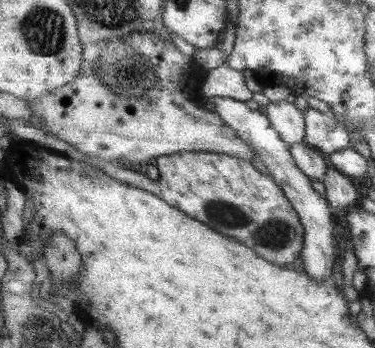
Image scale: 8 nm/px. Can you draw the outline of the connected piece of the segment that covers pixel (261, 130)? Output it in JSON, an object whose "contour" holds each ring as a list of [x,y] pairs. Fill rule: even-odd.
{"contour":[[[230,97],[215,98],[217,111],[226,124],[235,128],[243,140],[251,144],[251,148],[259,154],[259,157],[271,171],[271,175],[286,191],[287,197],[294,203],[300,213],[302,222],[306,227],[306,246],[302,259],[307,272],[315,280],[329,280],[333,278],[335,260],[337,259],[336,231],[339,219],[336,219],[334,209],[329,205],[329,199],[315,191],[313,179],[299,167],[292,152],[292,144],[283,139],[281,133],[273,127],[270,117],[262,108],[253,110],[246,102]]]}

